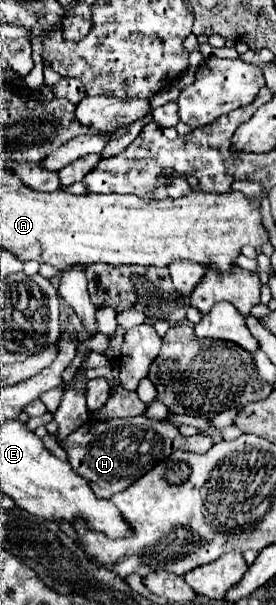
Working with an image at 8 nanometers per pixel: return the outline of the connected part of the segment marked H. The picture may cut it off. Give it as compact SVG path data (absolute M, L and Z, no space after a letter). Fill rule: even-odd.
M132 416L132 418L114 418L114 420L90 420L84 426L80 426L78 430L74 430L64 442L62 448L68 454L68 462L72 464L74 472L78 476L82 476L90 488L94 490L94 494L98 498L112 498L116 492L122 492L124 488L128 488L132 482L136 482L140 476L144 476L146 472L150 472L160 460L164 460L166 456L170 456L170 452L176 450L186 450L186 452L208 452L212 446L212 438L206 434L196 434L196 436L182 436L178 432L178 428L174 428L168 422L160 422L160 420L150 420L146 416Z

